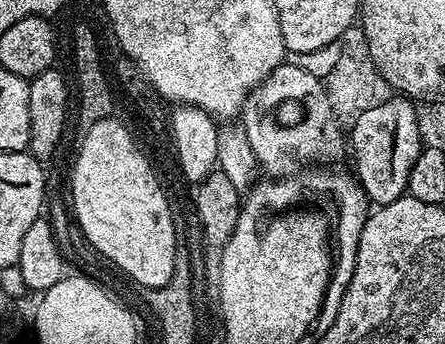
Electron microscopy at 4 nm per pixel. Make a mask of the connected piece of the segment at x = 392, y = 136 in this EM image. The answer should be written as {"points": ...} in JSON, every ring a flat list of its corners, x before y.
{"points":[[391,96,380,107,368,107,357,114,354,126,348,129,348,149,354,152,353,176,357,178,367,202,375,206,396,203,407,196,408,175,412,163,422,154,422,136,418,130,418,109,415,102,401,96]]}

